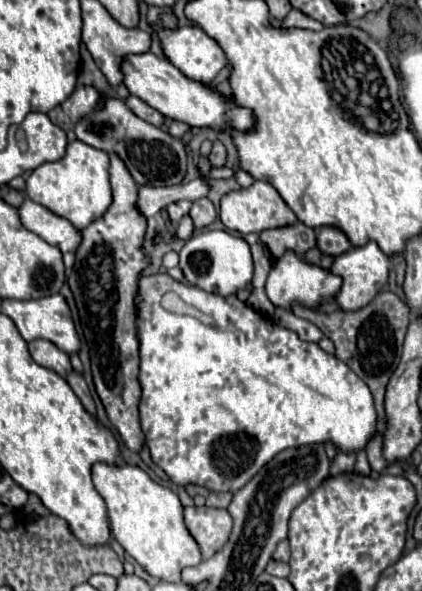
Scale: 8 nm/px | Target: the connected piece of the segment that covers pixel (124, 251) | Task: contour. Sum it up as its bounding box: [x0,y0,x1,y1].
[68,153,150,451]

